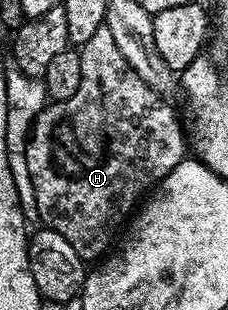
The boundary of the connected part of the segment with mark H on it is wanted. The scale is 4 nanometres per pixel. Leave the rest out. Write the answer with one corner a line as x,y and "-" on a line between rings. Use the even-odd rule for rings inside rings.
106,27
96,31
90,39
85,39
85,43
79,49
79,58
81,59
81,87
77,87
77,95
73,95
73,99
68,101
48,104
47,108
39,113
35,126
31,128
31,136
27,143
27,158
29,159
29,179
33,179
33,192
37,195
39,221
46,228
57,231
57,235
69,239
69,243
73,243
73,251
77,251
77,255
84,263
95,263
112,248
110,245
111,240
115,237
115,232
122,227
123,220
125,220
125,225
128,218
136,212
137,206
144,200
143,192
150,185
151,188
158,186
159,182
165,179
165,175
169,175
169,171
173,171
173,167
177,167
185,160
185,153
183,153
185,129
184,126
183,129
179,126
179,117
175,114
174,107
167,102
170,100
165,99
164,94
153,91
153,87
149,87
149,83
145,83
145,79
141,79
141,75
137,75
137,71
133,71
133,67
129,67
129,63
125,63
125,55
121,55
117,42
113,40
112,33

